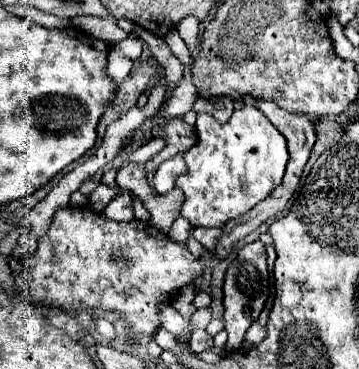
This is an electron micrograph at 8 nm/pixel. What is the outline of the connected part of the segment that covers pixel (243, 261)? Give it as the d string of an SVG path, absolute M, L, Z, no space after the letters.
M255 240L251 244L245 244L237 258L231 262L231 266L225 272L225 282L223 282L223 306L225 306L225 332L229 334L227 340L227 352L229 350L239 350L243 344L243 336L247 328L257 320L261 314L265 300L269 296L269 272L267 272L267 254L265 246L261 240Z

